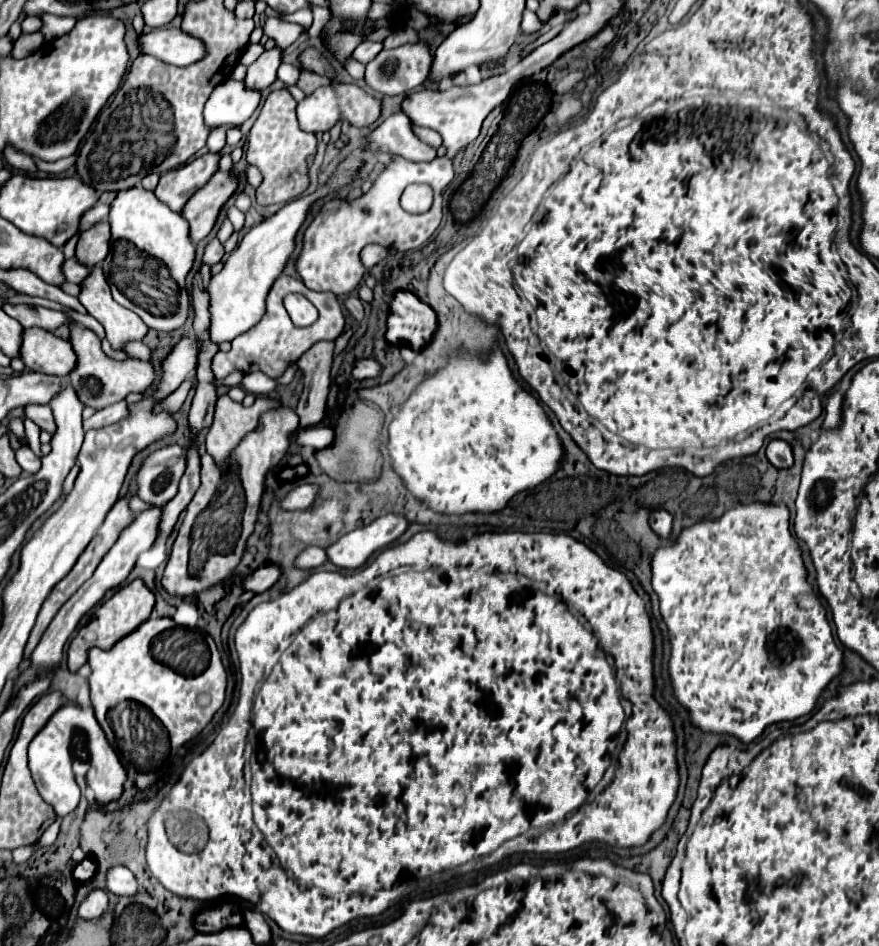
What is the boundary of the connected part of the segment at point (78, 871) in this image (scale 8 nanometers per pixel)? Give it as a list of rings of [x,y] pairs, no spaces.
[[[84,858],[82,862],[78,862],[76,866],[74,866],[74,878],[78,880],[78,882],[88,882],[92,876],[94,876],[94,872],[96,872],[96,864],[94,864],[94,860],[92,858]]]

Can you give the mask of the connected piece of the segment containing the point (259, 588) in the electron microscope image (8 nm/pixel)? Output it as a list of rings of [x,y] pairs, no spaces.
[[[262,566],[244,578],[242,588],[248,592],[254,592],[254,594],[262,594],[278,580],[278,576],[280,576],[278,566]]]

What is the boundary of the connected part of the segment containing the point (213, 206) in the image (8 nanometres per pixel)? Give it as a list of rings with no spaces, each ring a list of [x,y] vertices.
[[[216,172],[214,178],[210,178],[210,182],[202,186],[202,190],[190,196],[190,202],[186,202],[182,216],[190,224],[190,240],[194,244],[208,236],[222,204],[236,192],[236,188],[236,178],[230,176],[230,172]]]

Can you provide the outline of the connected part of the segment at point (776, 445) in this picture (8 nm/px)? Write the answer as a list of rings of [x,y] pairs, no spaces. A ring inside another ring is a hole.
[[[778,438],[770,440],[770,444],[766,446],[766,458],[768,458],[770,464],[776,466],[776,468],[788,468],[788,466],[792,466],[792,462],[794,462],[790,444],[788,444],[786,440],[778,440]]]

